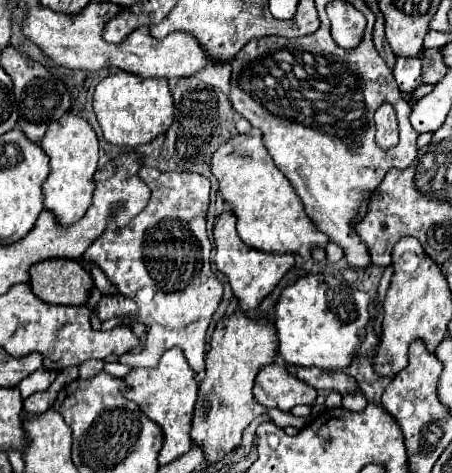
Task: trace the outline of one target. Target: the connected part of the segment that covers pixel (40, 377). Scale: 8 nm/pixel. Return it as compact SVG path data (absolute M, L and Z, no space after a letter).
M40 367L36 373L32 373L28 379L24 379L24 381L18 385L18 389L20 389L22 397L26 399L26 397L30 397L30 395L36 393L36 391L46 391L46 389L52 385L54 379L56 379L56 373L54 373L54 371L48 371L48 369L44 369L44 367Z

